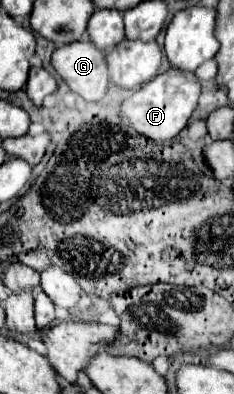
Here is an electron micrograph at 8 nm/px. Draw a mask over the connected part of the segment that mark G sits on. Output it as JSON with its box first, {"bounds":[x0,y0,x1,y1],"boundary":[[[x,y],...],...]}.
{"bounds":[52,41,108,101],"boundary":[[[74,41],[52,53],[52,67],[70,91],[86,101],[100,101],[108,89],[106,55],[90,41]]]}

